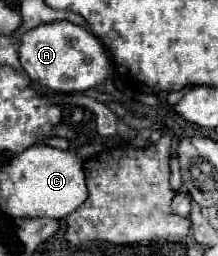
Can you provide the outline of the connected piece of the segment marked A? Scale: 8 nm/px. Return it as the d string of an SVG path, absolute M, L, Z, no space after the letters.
M71 21L41 23L21 35L19 61L27 75L51 93L77 93L87 91L107 77L113 77L113 67L105 55L101 41Z

